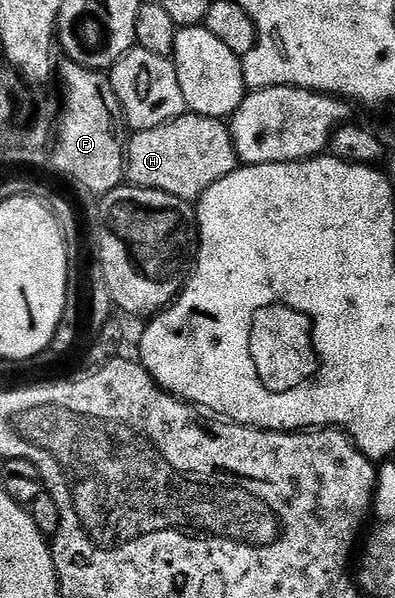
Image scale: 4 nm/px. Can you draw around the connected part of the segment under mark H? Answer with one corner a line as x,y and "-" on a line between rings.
186,111
181,117
175,117
158,127
135,130
126,141
127,184
166,191
189,203
199,202
200,196
210,187
214,187
218,179
226,179
226,175
230,175
237,167
238,158
232,130
219,117
199,117
197,113

